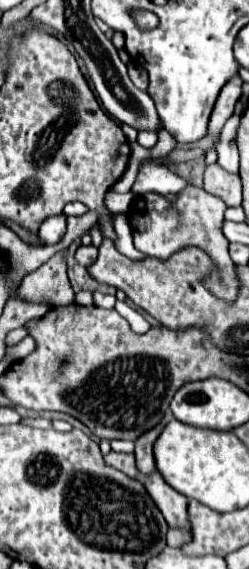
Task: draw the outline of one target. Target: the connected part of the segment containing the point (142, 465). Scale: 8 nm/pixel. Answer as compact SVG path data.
M165 420L159 424L159 428L145 432L145 436L139 436L135 440L135 464L141 476L147 476L155 472L155 460L153 460L153 442L161 434L161 428L165 426Z

